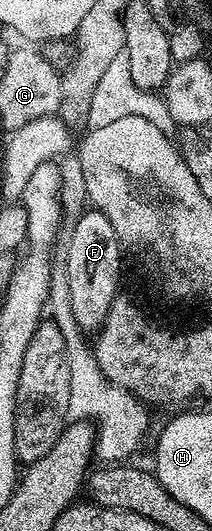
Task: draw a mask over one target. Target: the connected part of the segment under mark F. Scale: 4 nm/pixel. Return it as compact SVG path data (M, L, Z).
M88 209L75 226L69 249L70 302L74 319L78 327L85 332L99 332L107 321L112 302L121 286L119 283L122 250L119 239L106 216L98 210Z

